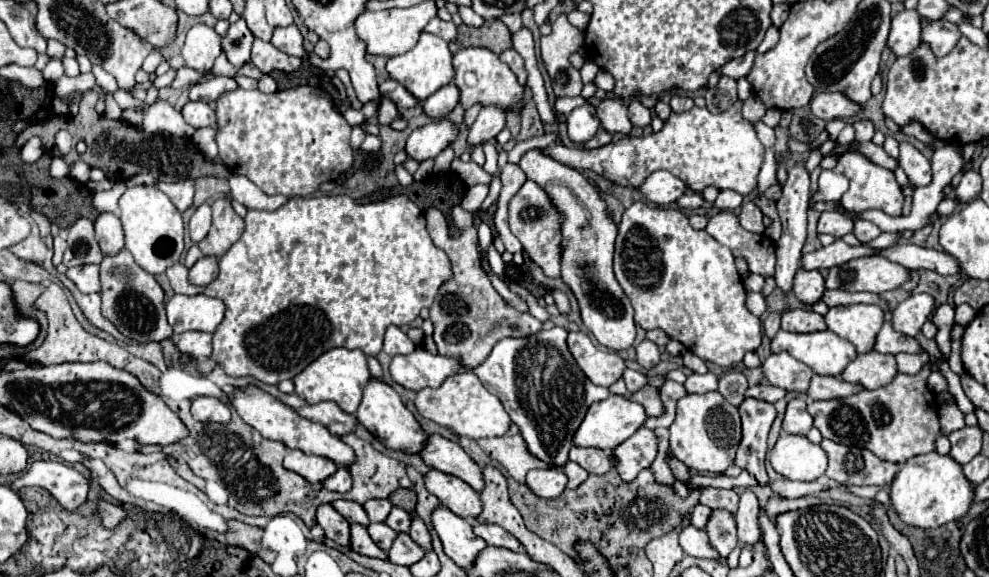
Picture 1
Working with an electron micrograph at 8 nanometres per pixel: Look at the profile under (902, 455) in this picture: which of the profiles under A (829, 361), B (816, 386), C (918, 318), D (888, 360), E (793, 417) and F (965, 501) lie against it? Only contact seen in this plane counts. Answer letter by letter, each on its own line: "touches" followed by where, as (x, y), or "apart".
A: apart
B: touches (836, 398)
C: apart
D: touches (882, 385)
E: touches (809, 414)
F: touches (916, 455)

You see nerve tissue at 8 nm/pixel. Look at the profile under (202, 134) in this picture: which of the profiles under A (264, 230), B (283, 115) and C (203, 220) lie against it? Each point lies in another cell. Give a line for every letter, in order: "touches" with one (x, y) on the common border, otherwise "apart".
A: apart
B: touches (215, 141)
C: apart

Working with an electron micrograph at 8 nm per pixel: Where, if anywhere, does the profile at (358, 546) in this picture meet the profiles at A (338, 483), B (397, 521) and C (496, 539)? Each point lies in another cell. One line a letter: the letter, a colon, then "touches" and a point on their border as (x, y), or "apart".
A: apart
B: apart
C: apart

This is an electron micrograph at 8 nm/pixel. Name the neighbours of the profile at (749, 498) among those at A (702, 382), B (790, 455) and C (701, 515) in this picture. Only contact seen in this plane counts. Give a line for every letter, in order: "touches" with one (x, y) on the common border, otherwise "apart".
A: apart
B: apart
C: apart

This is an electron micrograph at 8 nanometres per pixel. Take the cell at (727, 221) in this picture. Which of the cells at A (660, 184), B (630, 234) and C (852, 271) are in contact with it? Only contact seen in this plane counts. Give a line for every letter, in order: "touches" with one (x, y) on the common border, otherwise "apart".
A: apart
B: touches (719, 242)
C: apart

